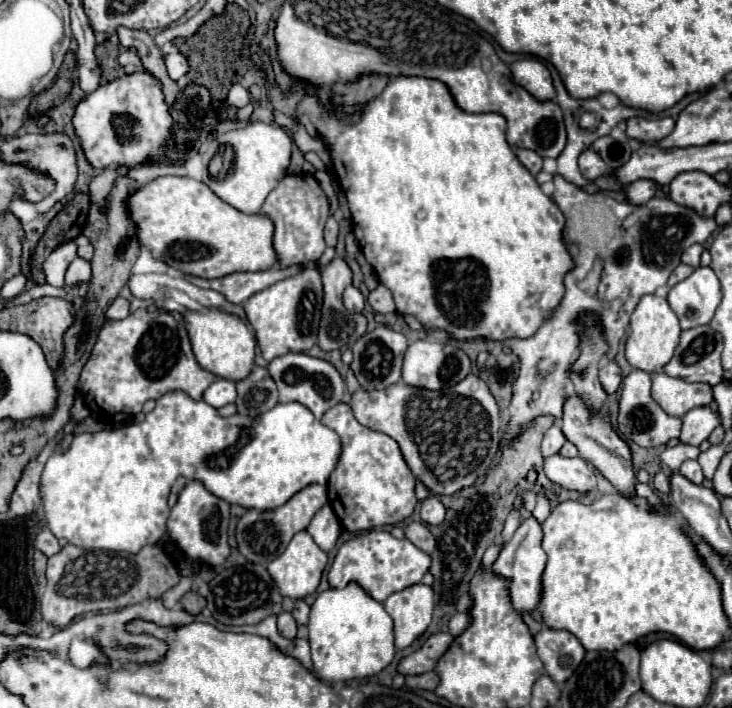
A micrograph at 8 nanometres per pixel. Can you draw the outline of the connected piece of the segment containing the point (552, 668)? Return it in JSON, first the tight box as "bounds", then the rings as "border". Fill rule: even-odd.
{"bounds":[536,627,586,685],"border":[[[544,627],[536,637],[538,657],[544,663],[546,673],[562,685],[566,679],[572,677],[576,667],[586,655],[586,649],[580,645],[580,641],[568,633],[568,631],[556,631]]]}

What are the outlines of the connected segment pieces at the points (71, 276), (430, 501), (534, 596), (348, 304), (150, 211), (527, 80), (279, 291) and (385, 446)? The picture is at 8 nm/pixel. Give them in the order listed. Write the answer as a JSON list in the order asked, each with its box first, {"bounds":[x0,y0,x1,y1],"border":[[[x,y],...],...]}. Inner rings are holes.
[{"bounds":[66,257,92,287],"border":[[[76,257],[76,259],[70,263],[68,271],[66,271],[66,285],[70,287],[70,285],[74,285],[76,281],[84,281],[84,283],[88,283],[90,279],[92,279],[90,263],[84,261],[84,259],[80,259],[80,257]]]},{"bounds":[420,495,446,525],"border":[[[436,495],[422,501],[420,517],[426,525],[440,525],[444,521],[444,515],[446,515],[446,509],[444,509],[444,505],[440,503],[440,499]]]},{"bounds":[492,517,546,611],"border":[[[534,517],[524,519],[524,523],[516,529],[514,537],[500,549],[496,561],[492,563],[492,575],[508,581],[508,597],[516,611],[534,611],[540,599],[540,577],[546,565],[546,553],[540,547],[540,523]]]},{"bounds":[344,287,364,313],"border":[[[346,287],[346,291],[344,291],[344,307],[350,311],[350,313],[362,313],[362,309],[364,309],[364,297],[362,297],[362,293],[356,289],[356,287]]]},{"bounds":[126,175,276,279],"border":[[[178,175],[156,177],[144,187],[134,189],[126,205],[140,247],[184,275],[220,279],[238,271],[262,271],[276,265],[272,223],[260,213],[240,213],[216,197],[202,181]]]},{"bounds":[512,59,554,101],"border":[[[538,59],[516,61],[512,65],[512,75],[514,81],[518,81],[518,85],[528,89],[528,93],[532,93],[532,97],[536,97],[538,101],[554,99],[554,85],[550,71]]]},{"bounds":[244,267,322,361],"border":[[[306,267],[294,277],[286,277],[264,291],[258,291],[244,303],[248,325],[254,329],[258,347],[266,361],[282,357],[290,351],[308,351],[316,343],[322,309],[322,283],[316,267]]]},{"bounds":[322,403,414,533],"border":[[[338,403],[324,413],[322,423],[334,429],[342,439],[342,455],[328,479],[328,501],[338,515],[342,529],[360,533],[382,525],[398,525],[406,521],[414,507],[414,477],[400,453],[398,443],[378,431],[360,425],[348,403]]]}]

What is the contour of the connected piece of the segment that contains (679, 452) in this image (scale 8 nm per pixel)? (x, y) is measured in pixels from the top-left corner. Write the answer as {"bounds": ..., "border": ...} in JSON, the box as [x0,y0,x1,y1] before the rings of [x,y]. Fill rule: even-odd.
{"bounds":[660,445,700,471],"border":[[[676,445],[676,447],[668,447],[668,449],[664,449],[664,453],[660,453],[660,463],[662,463],[662,467],[668,467],[670,471],[678,471],[686,459],[698,459],[698,455],[700,455],[698,447]]]}

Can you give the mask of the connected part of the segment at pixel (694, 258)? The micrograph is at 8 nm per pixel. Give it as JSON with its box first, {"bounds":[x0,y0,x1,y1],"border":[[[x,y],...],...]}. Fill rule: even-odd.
{"bounds":[682,245,702,267],"border":[[[692,245],[682,253],[682,263],[690,267],[700,267],[700,255],[702,255],[702,245]]]}

